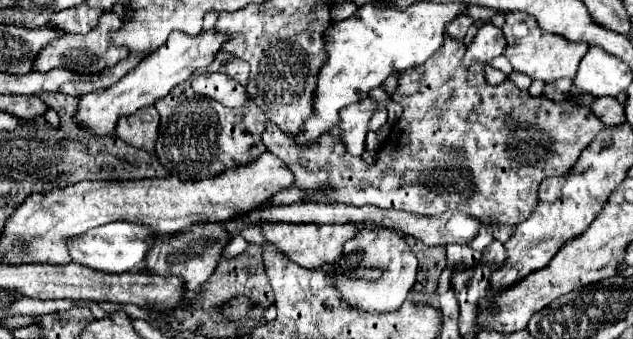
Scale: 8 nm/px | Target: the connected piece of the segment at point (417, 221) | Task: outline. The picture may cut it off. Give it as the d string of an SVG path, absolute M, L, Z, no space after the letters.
M386 210L386 218L382 218L382 224L378 226L384 226L384 228L394 228L402 234L408 234L408 236L414 236L416 240L422 240L426 246L446 246L446 244L470 244L478 230L480 230L480 222L468 214L460 214L458 210L454 212L444 212L440 216L420 216L420 214L410 214L410 212L398 212L398 210Z

